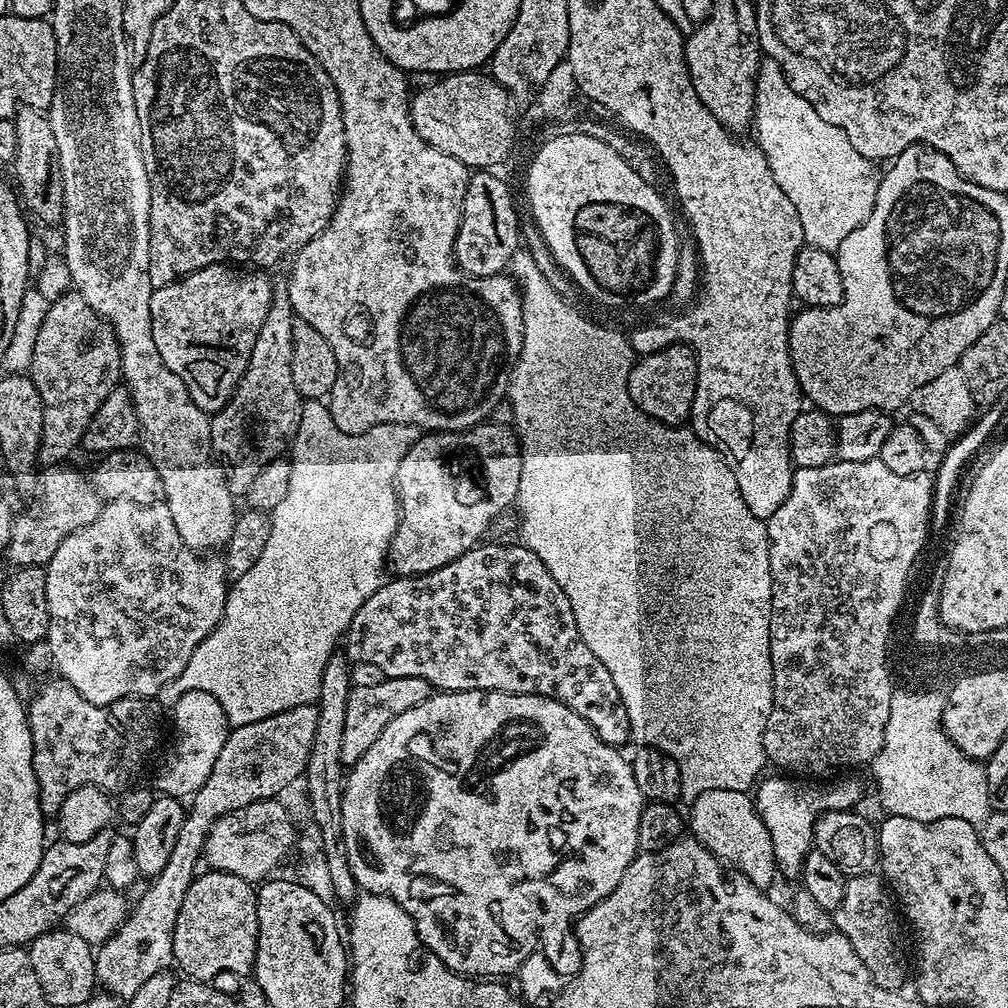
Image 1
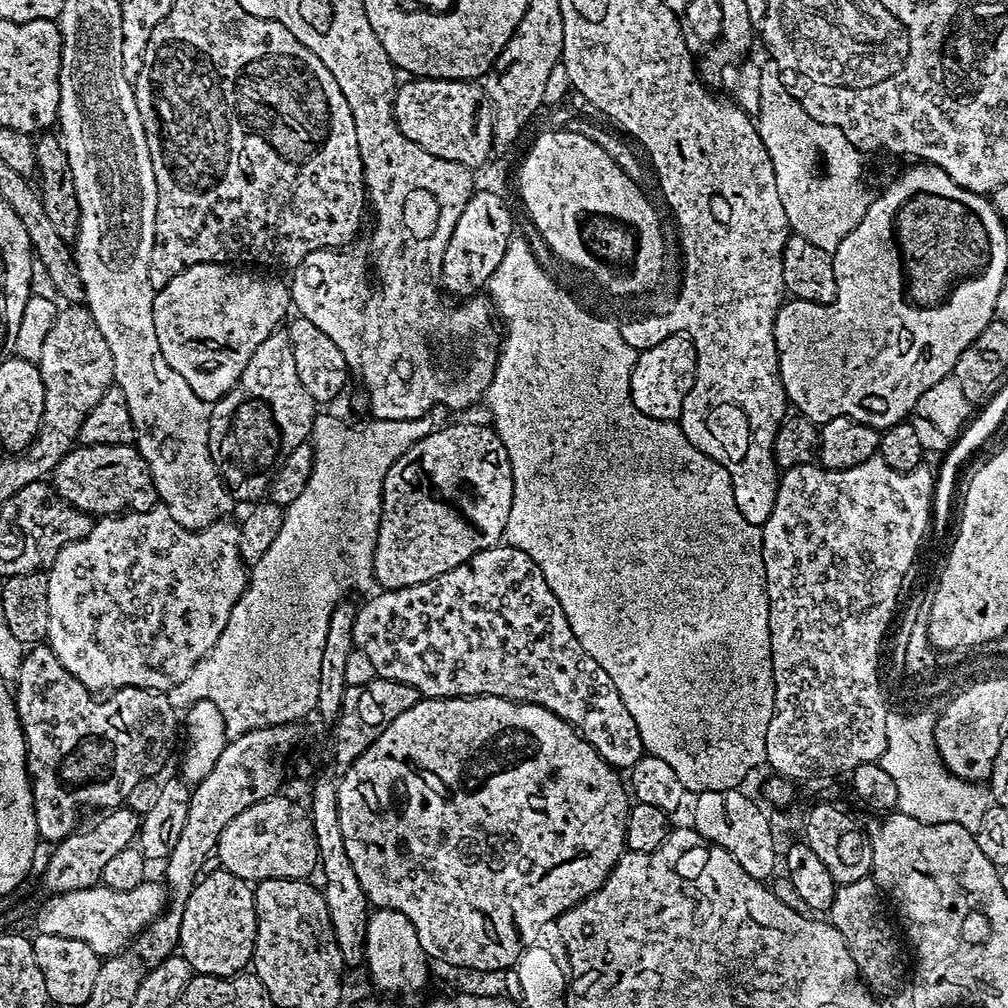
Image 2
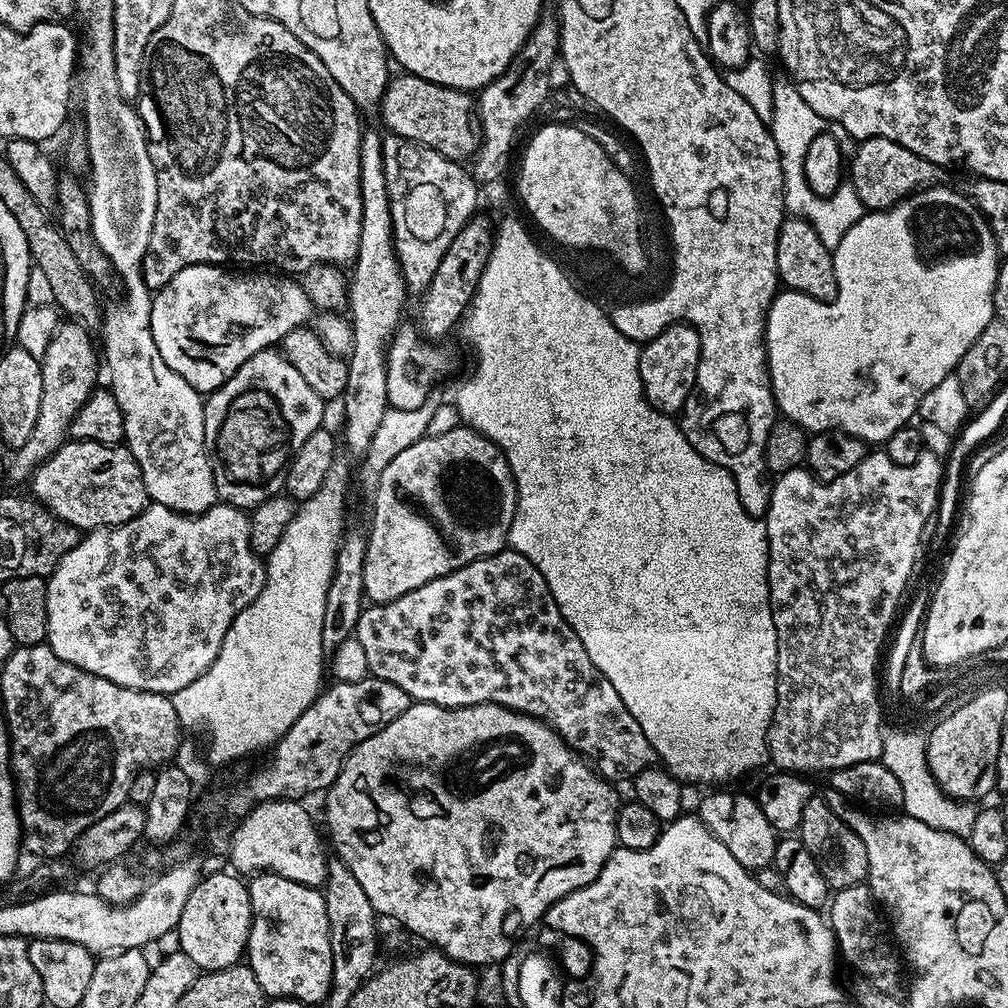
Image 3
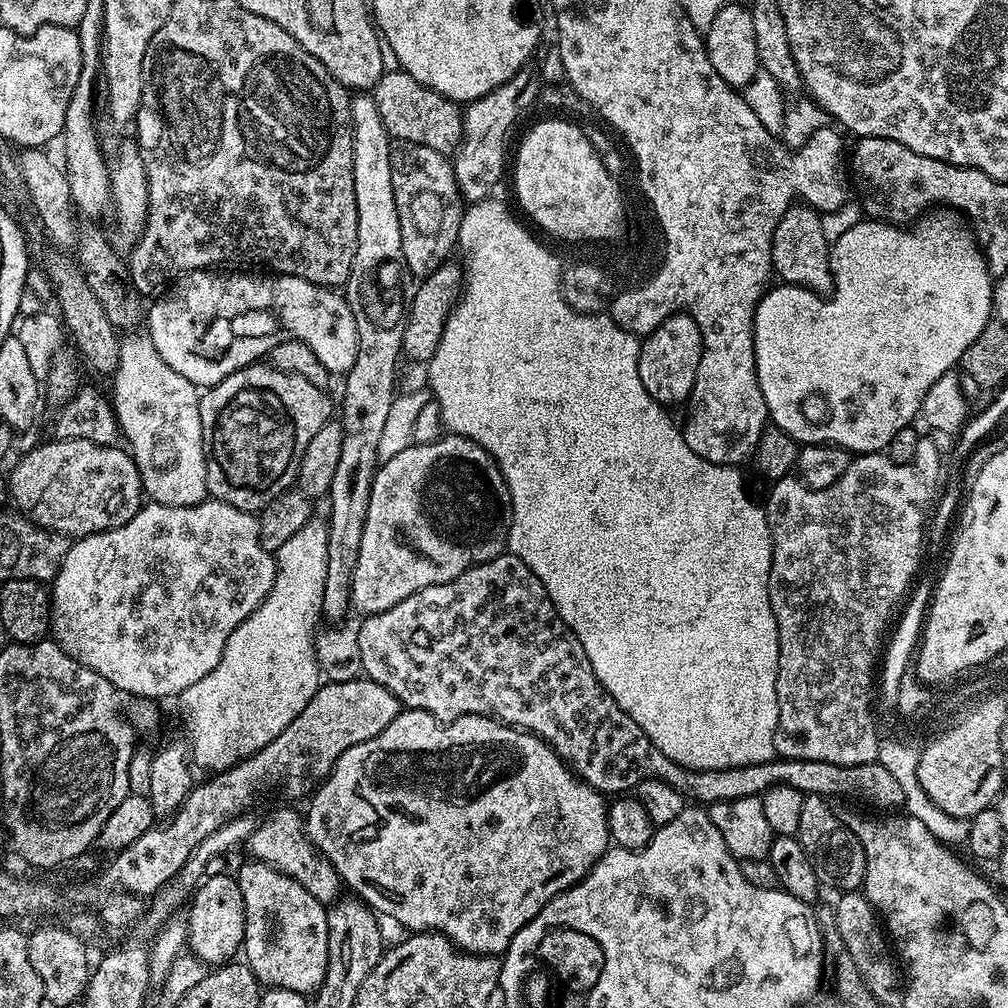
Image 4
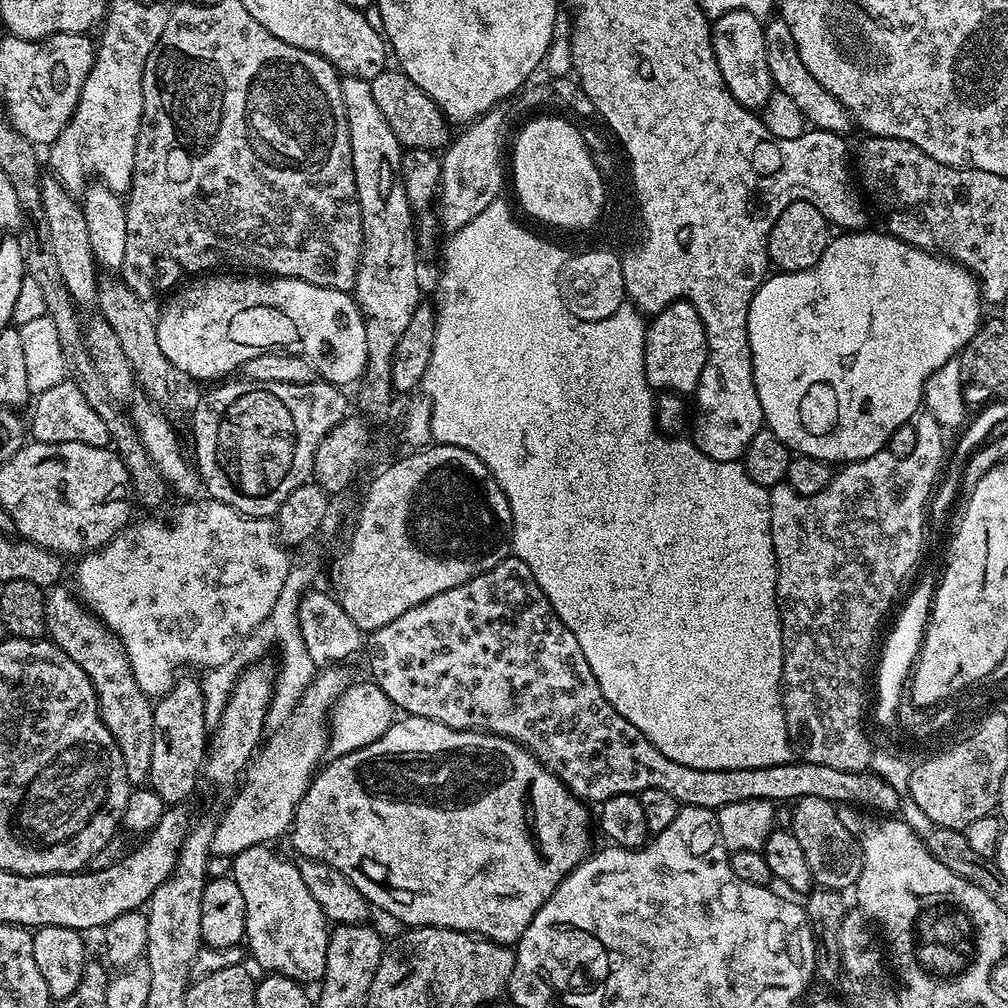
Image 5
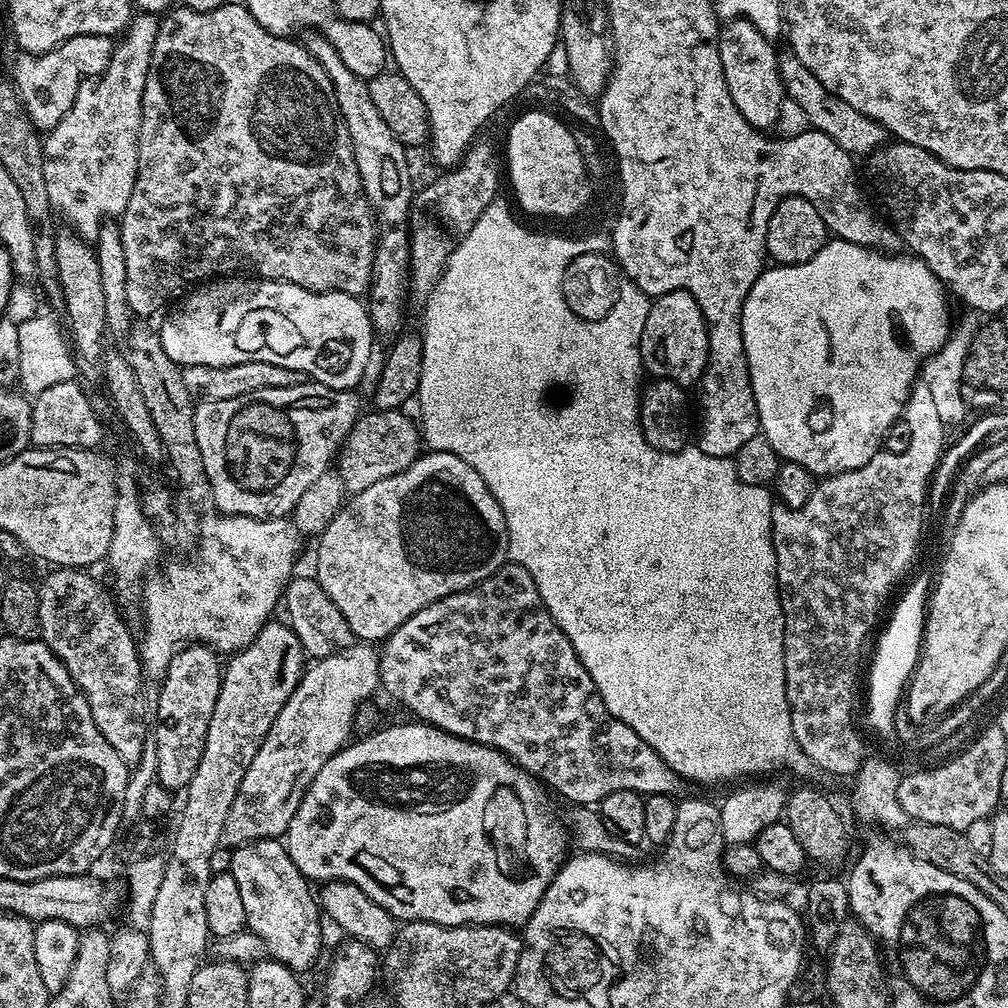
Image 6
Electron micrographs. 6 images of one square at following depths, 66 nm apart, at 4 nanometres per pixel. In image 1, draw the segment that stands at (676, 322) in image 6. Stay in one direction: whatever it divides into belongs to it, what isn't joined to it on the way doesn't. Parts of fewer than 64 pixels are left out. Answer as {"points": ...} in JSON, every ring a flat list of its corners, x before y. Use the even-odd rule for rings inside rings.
{"points":[[671,344,649,356,639,357,626,377,634,406,651,420,673,426,683,425,691,417,697,378,696,355,687,344]]}

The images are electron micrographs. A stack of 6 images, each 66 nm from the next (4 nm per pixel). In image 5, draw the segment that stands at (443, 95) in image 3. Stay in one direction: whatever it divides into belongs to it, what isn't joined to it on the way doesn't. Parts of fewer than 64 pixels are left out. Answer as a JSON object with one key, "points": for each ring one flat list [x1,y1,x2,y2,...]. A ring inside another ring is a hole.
{"points":[[386,70,382,74,372,77,371,81,374,90,374,102,378,102,378,110,382,110,382,118,386,118,390,130,394,130,394,138,398,138,398,142,405,149,443,150,448,147,450,143,450,132,448,136,449,121,436,103,418,85,410,82,410,78,404,72]]}

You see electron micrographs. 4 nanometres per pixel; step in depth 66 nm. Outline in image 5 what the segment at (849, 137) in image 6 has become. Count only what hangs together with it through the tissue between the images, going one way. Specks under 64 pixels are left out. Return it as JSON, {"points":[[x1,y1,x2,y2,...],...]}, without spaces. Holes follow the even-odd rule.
{"points":[[783,18,775,19,769,19,764,24,766,66,770,66,770,78,775,91,786,94,795,106,798,106,805,121,813,129,821,128,827,132,848,134,848,131,854,128,852,116,838,102,838,98,834,98,834,94,826,91,822,82,818,82,818,78,814,78,814,74,810,74,810,70,806,70,806,62,802,62,802,58,798,54,798,42,794,42,794,34,790,34,790,26,786,26]]}

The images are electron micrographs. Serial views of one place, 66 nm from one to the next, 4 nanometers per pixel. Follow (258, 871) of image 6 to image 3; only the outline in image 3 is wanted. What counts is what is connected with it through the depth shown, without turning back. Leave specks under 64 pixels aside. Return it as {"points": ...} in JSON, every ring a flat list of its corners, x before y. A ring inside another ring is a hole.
{"points":[[257,872,247,881,248,893,250,894,250,906,252,907,252,925,250,926,250,934,248,935,248,947,246,949,246,963,252,969,254,978,258,982,258,986,262,986,265,997,279,998,282,1000,297,1000,305,1006,312,1004,323,1005,328,999,328,991,332,985,332,951,330,950,330,926,326,918,326,902,321,889,308,888,305,884,294,882,290,878,282,878,273,872]]}

